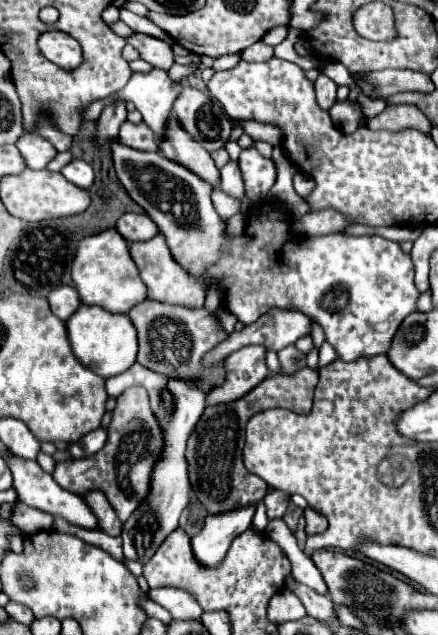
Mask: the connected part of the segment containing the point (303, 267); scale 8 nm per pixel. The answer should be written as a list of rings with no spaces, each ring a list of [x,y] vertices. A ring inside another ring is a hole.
[[[111,144],[111,150],[115,172],[121,184],[125,186],[127,194],[151,216],[151,220],[155,220],[159,232],[167,238],[167,244],[173,250],[177,262],[189,268],[191,274],[209,276],[209,280],[213,280],[215,276],[221,278],[225,286],[225,306],[245,326],[253,324],[271,308],[299,310],[323,326],[327,342],[335,346],[341,360],[357,360],[361,356],[385,354],[403,318],[415,312],[415,302],[419,298],[419,292],[413,284],[415,270],[411,264],[411,256],[405,254],[397,242],[391,242],[377,234],[343,236],[339,232],[303,238],[303,242],[299,242],[289,234],[289,216],[285,216],[271,204],[263,204],[261,210],[249,218],[243,236],[235,240],[225,240],[225,222],[217,216],[211,204],[211,184],[203,182],[187,168],[167,160],[159,152],[137,152],[121,144]]]

